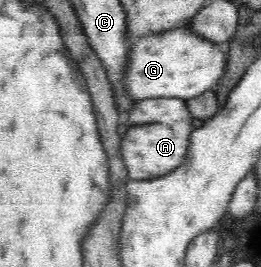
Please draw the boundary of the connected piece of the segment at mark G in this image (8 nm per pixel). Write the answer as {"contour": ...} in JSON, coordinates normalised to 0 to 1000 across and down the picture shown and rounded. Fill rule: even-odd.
{"contour":[[[720,97],[506,146],[475,330],[510,375],[575,367],[736,371],[843,311],[870,273],[877,199],[866,172],[805,157]]]}

